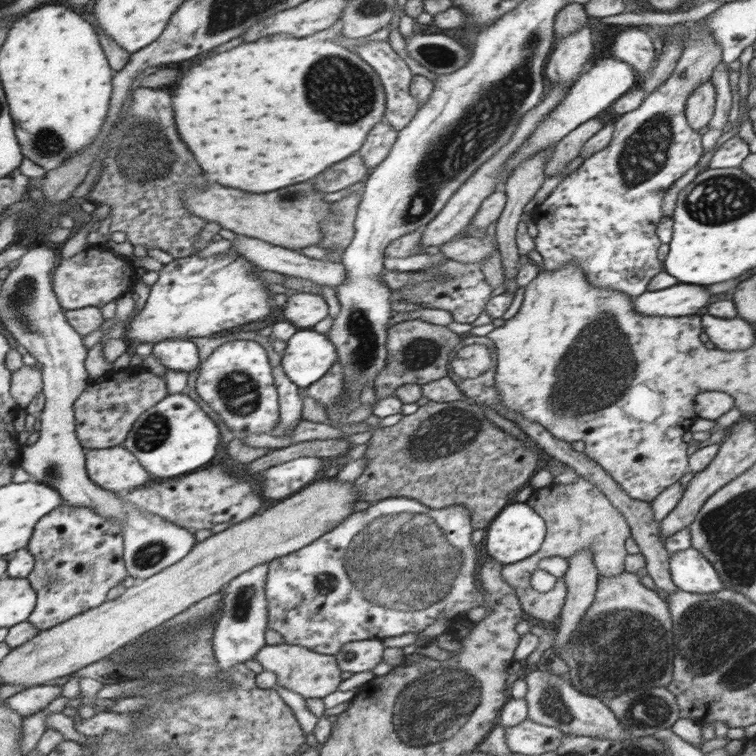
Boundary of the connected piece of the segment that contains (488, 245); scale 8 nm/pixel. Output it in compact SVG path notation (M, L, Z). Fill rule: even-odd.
M462 236L455 240L449 239L439 246L440 252L448 260L455 262L479 262L482 264L495 251L495 241L487 236Z

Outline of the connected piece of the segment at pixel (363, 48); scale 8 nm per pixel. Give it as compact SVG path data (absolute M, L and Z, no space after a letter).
M388 40L385 41L366 41L363 44L354 46L353 51L357 53L359 57L362 57L367 64L374 68L374 71L378 73L379 80L381 80L382 88L386 91L386 116L387 122L396 131L401 130L414 119L415 113L419 109L419 101L410 92L410 82L413 78L411 71L405 62L397 56L397 54L391 49L388 44Z

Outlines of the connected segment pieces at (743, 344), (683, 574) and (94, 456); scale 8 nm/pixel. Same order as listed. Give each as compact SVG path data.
M702 315L702 329L705 338L715 347L727 352L745 350L753 345L753 326L742 318L735 316L731 320L721 320L722 317Z
M695 548L669 554L668 571L676 589L694 594L722 590L722 579L713 565Z
M124 445L88 450L86 468L91 480L99 487L117 494L138 490L151 478L149 471L139 464L135 453Z

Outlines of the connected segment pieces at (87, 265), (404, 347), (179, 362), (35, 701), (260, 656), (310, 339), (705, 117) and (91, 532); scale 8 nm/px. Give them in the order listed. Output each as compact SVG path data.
M87 248L81 253L63 259L54 272L54 291L65 310L79 310L85 307L103 308L109 302L117 301L128 292L133 292L136 281L136 267L132 261L111 250Z
M403 319L387 331L387 360L386 366L373 380L375 400L394 396L394 391L402 384L427 384L431 380L449 376L451 360L455 358L455 344L463 337L451 332L447 326L429 324L419 319Z
M186 339L158 342L153 346L153 355L166 369L187 373L199 362L195 344Z
M41 685L25 688L6 700L9 708L17 711L22 717L30 717L38 712L45 712L54 700L63 694L62 685Z
M281 643L278 645L266 645L253 656L262 670L273 672L276 684L285 690L295 692L305 698L323 698L331 692L335 692L338 684L342 682L341 669L334 655L319 654L312 650L297 645Z
M299 328L289 337L281 355L285 376L298 387L313 386L337 361L337 349L325 334Z
M711 80L701 83L686 102L685 118L692 129L699 131L713 119L716 89Z
M64 502L42 519L28 546L36 555L36 566L28 579L38 593L38 606L30 616L31 624L44 631L106 603L111 590L119 587L130 575L124 560L124 543L123 530L114 526L107 518L99 516L91 507L76 507Z

